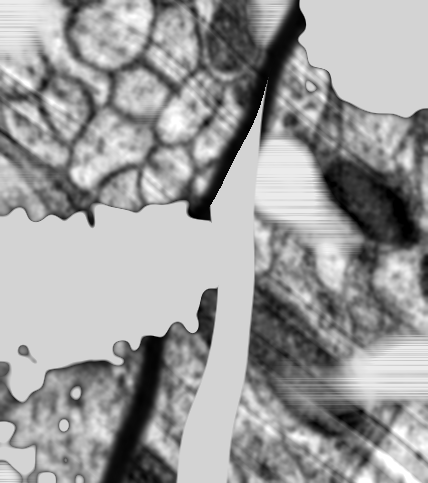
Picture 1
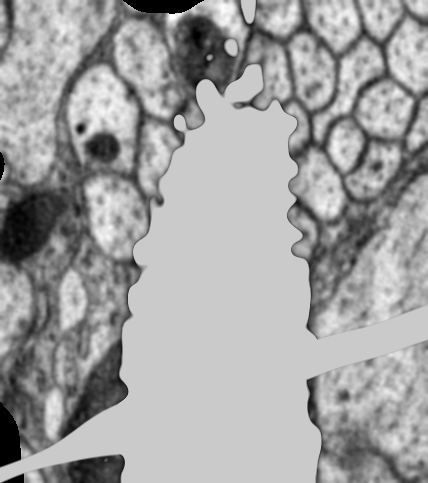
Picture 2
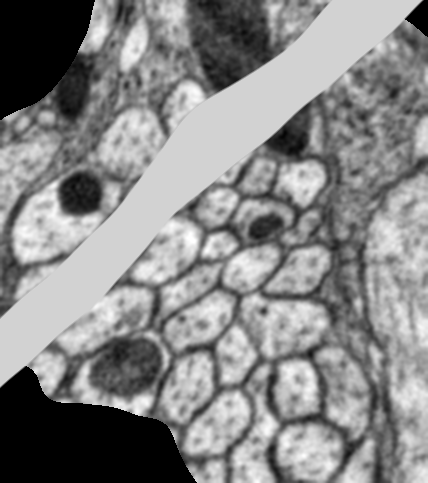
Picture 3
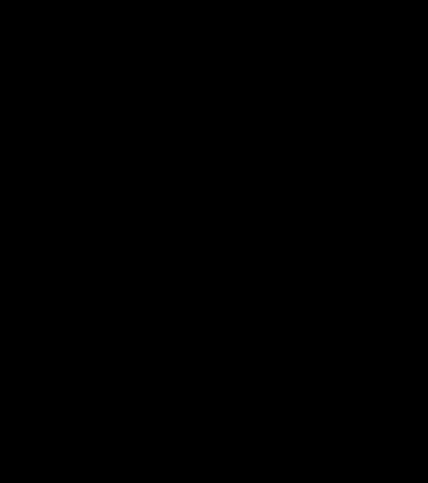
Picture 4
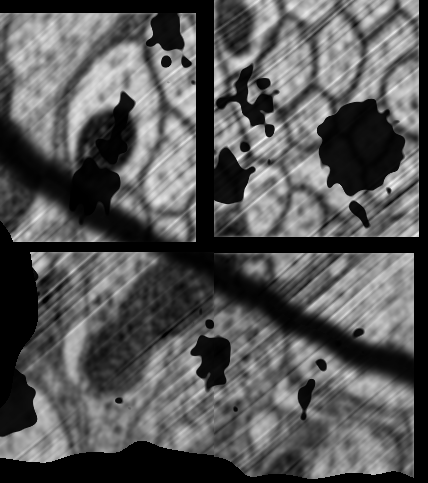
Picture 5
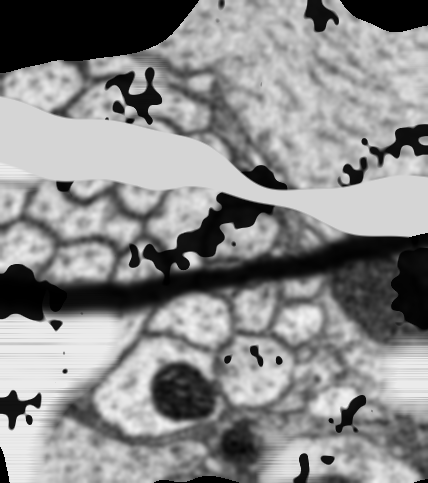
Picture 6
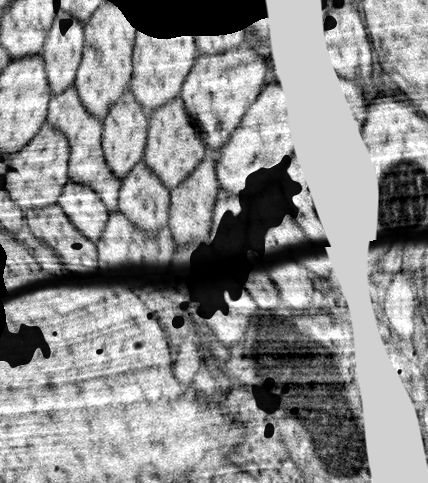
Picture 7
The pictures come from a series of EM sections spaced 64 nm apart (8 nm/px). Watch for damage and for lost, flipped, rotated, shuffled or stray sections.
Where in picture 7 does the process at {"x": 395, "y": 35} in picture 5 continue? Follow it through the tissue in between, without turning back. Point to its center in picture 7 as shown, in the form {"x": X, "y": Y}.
{"x": 86, "y": 166}

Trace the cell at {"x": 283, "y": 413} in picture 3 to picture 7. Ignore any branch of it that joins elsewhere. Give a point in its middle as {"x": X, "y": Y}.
{"x": 84, "y": 210}

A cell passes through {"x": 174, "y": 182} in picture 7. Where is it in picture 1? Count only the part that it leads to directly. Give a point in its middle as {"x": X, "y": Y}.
{"x": 174, "y": 53}

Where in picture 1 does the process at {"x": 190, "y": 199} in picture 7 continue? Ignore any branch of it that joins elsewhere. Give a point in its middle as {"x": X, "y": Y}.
{"x": 196, "y": 97}

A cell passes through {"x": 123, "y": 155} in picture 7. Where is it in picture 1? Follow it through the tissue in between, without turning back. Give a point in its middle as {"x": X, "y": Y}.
{"x": 113, "y": 22}

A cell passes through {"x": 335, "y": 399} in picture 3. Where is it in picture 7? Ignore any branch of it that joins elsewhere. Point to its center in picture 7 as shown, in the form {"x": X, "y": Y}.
{"x": 53, "y": 229}

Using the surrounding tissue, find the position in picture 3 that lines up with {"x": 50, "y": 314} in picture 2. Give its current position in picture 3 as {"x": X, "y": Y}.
{"x": 124, "y": 27}

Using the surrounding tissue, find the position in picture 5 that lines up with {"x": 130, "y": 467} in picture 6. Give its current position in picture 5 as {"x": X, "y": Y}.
{"x": 43, "y": 86}

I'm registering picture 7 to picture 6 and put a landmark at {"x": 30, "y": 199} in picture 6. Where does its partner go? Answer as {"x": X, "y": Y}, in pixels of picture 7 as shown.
{"x": 64, "y": 85}

